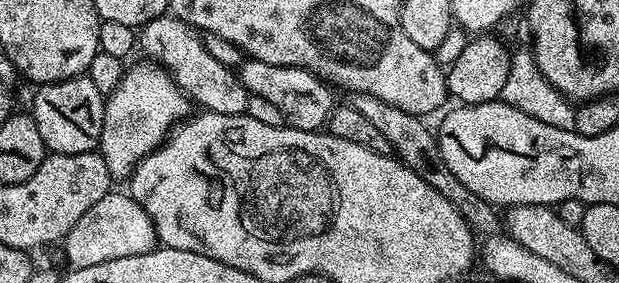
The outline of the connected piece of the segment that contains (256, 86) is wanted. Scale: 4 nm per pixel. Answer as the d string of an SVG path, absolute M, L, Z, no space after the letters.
M248 58L239 68L239 78L249 93L271 101L271 105L279 108L279 113L283 113L290 127L297 127L301 131L321 131L333 113L335 100L330 84L303 67L276 67L267 65L267 61Z

